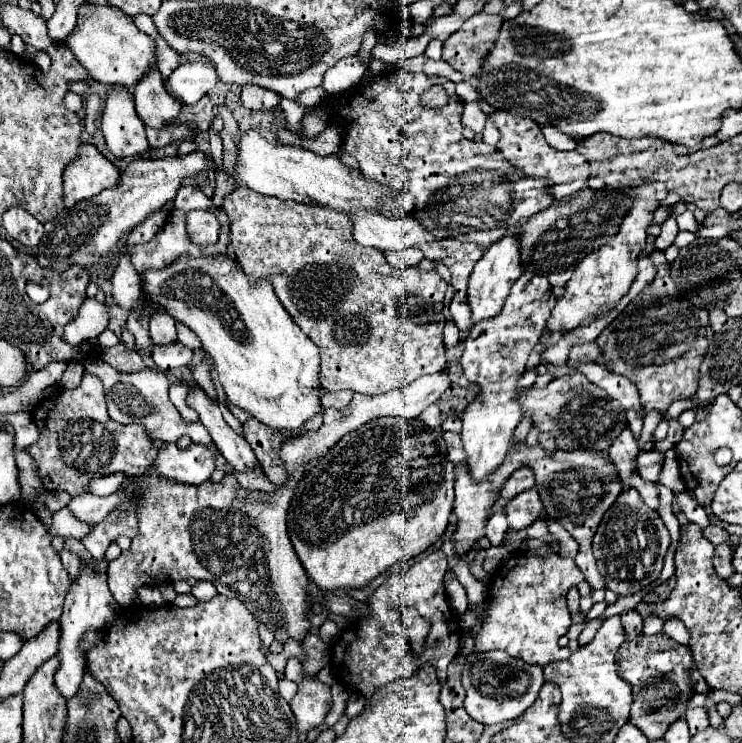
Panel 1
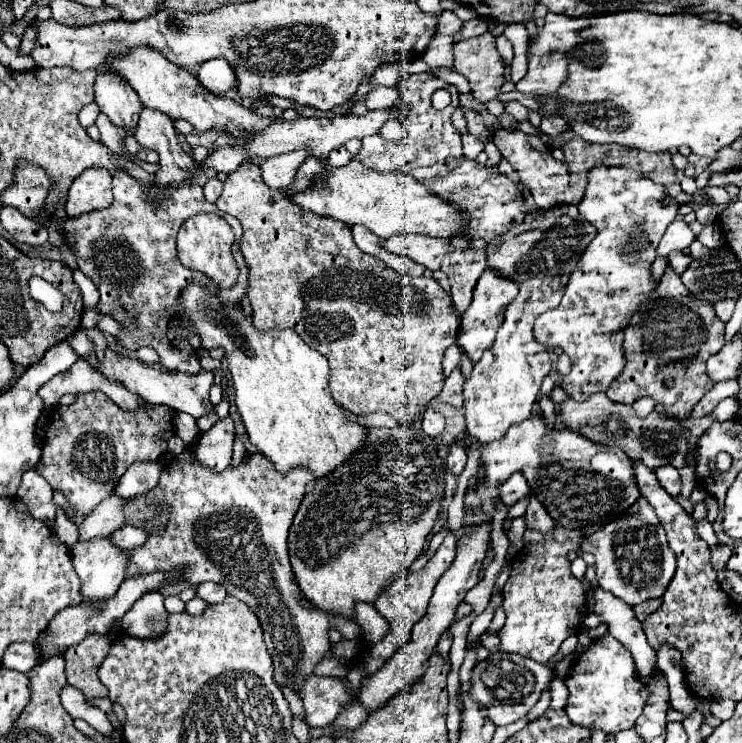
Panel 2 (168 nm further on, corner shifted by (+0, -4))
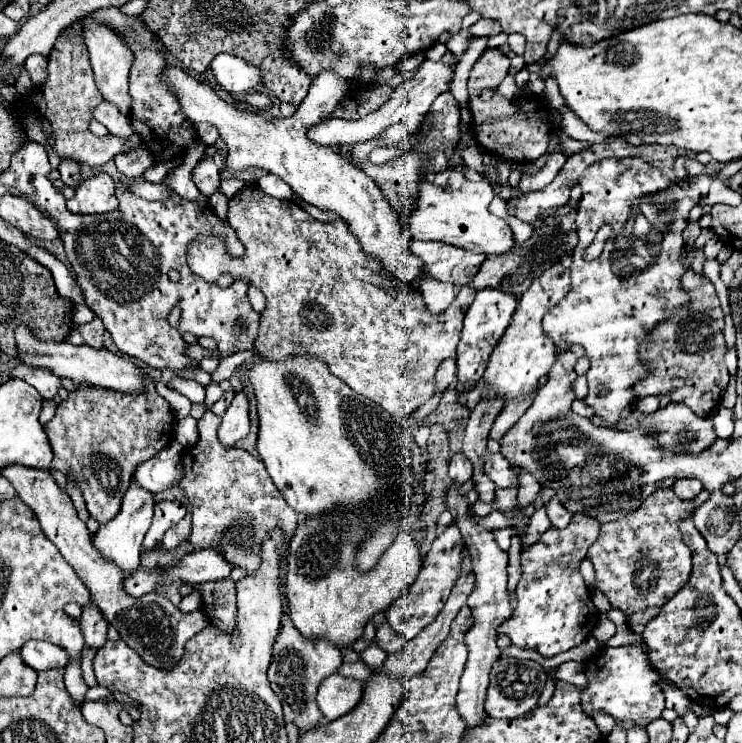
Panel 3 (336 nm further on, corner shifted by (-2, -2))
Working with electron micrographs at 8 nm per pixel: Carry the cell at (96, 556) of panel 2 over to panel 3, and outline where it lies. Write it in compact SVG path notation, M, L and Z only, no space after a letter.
M133 479L131 487L127 489L127 493L123 497L123 505L121 505L119 515L115 519L111 519L109 523L101 525L99 531L93 537L95 547L101 551L101 555L105 555L107 559L113 559L113 563L117 563L123 573L129 573L139 565L141 543L143 543L143 537L145 537L145 533L147 533L147 529L151 525L153 507L155 507L155 495L151 491L145 491Z

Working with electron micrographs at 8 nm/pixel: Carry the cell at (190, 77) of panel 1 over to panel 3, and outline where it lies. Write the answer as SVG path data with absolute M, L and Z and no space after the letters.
M219 53L211 63L211 71L215 73L215 79L229 93L237 93L237 95L257 89L263 79L259 67L229 53Z

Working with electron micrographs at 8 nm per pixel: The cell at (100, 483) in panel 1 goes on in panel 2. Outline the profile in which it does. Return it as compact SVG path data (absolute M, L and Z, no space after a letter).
M135 463L131 465L117 487L113 489L113 495L117 497L135 497L135 493L145 493L147 489L155 487L155 481L159 481L161 467L157 463Z

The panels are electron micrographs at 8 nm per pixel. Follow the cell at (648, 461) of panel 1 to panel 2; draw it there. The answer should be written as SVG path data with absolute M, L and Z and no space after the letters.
M657 467L655 469L655 475L657 475L657 479L659 479L659 483L661 483L661 487L669 493L669 495L679 495L679 491L681 491L681 479L679 479L679 469L675 469L675 467Z

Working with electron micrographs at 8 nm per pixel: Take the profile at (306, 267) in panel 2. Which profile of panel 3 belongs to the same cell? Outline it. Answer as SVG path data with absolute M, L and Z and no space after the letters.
M257 185L245 187L229 199L229 225L245 245L243 257L227 255L223 239L205 237L191 243L187 263L209 283L215 283L219 275L229 274L235 280L245 279L249 285L255 285L267 297L267 307L261 313L259 337L255 341L255 351L263 359L281 361L293 355L317 357L327 363L331 375L345 381L353 391L379 403L393 417L405 417L433 397L435 371L445 359L457 357L463 315L477 291L467 285L461 287L453 305L435 317L427 311L421 293L411 293L407 287L399 285L399 279L389 277L373 257L363 255L359 243L349 235L349 229L345 229L345 223L321 223L291 201L279 201L265 195Z

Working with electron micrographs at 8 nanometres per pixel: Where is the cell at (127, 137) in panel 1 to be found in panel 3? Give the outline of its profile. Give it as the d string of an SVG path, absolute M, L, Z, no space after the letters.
M85 15L79 19L81 29L83 29L83 39L85 45L89 49L89 59L91 59L91 67L95 71L95 83L103 95L105 101L117 105L117 109L123 115L129 115L131 111L131 97L129 97L129 69L133 65L133 51L103 23L99 23L97 19Z

